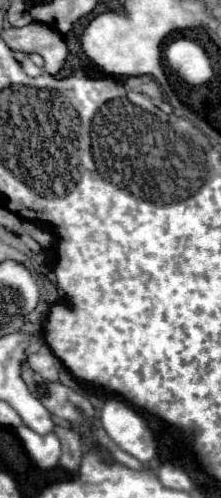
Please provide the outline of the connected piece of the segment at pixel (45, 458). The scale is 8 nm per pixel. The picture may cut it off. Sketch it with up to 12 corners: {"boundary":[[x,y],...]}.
{"boundary":[[17,429],[29,457],[53,469],[61,457],[57,435]]}

